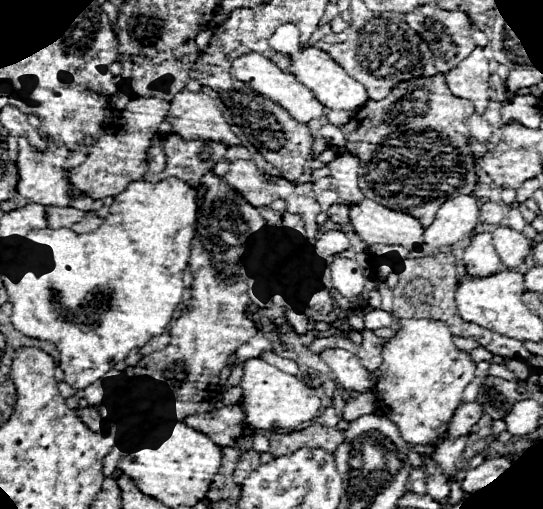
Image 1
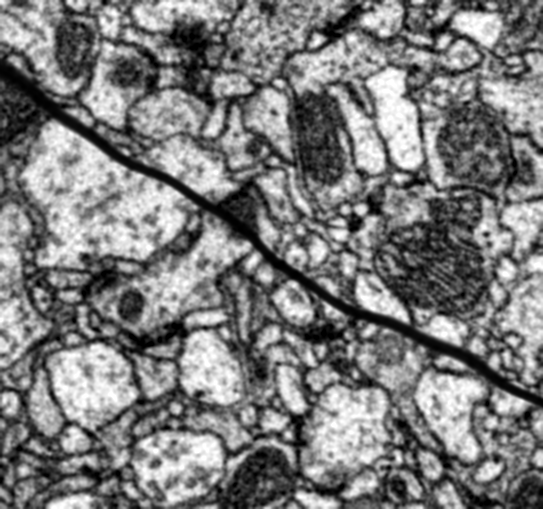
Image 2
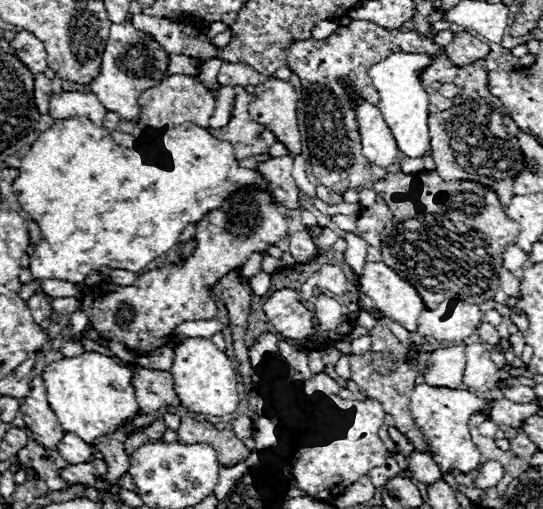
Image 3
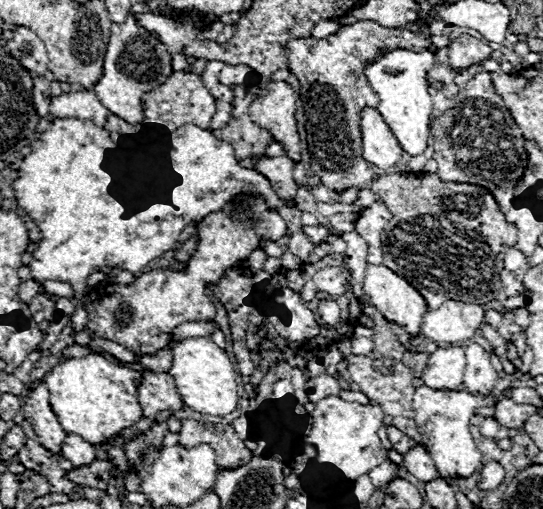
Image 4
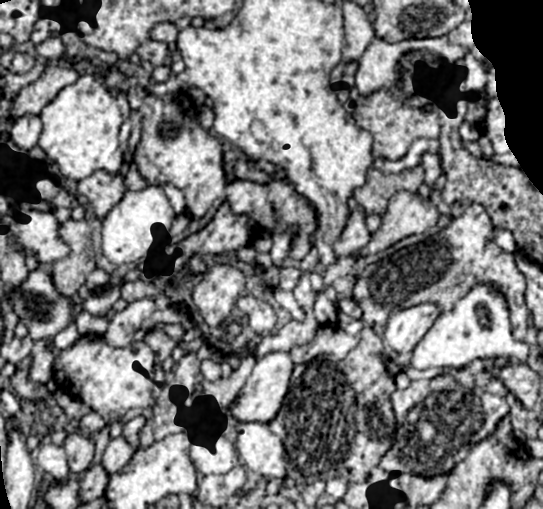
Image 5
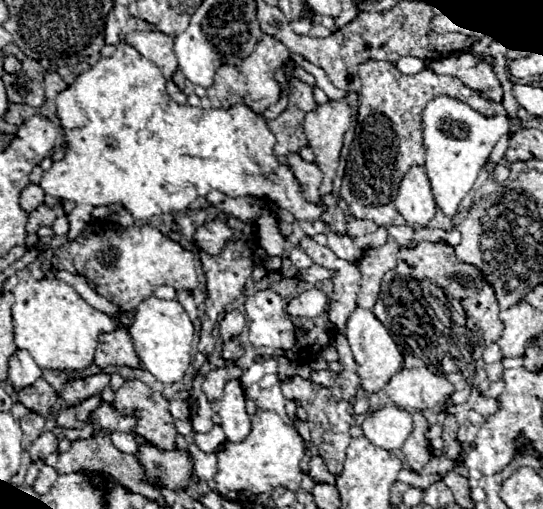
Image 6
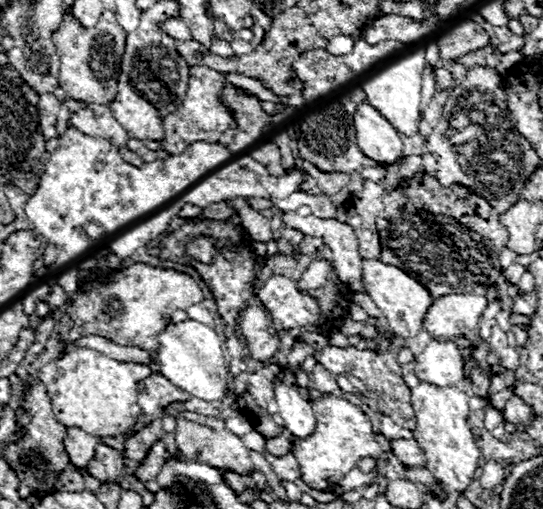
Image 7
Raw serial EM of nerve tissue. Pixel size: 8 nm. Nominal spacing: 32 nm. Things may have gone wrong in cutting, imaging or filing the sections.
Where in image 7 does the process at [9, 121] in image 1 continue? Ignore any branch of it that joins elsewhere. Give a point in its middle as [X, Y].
[129, 16]

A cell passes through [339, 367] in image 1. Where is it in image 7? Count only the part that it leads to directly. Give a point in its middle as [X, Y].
[300, 417]

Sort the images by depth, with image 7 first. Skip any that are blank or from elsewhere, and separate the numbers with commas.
7, 6, 5, 4, 3, 2, 1

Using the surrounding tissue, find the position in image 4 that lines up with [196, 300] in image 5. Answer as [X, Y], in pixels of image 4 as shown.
[293, 340]

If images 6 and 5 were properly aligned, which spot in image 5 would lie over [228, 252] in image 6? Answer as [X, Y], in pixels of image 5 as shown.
[245, 219]

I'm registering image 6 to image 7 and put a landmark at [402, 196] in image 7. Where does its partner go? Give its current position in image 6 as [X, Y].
[417, 263]

